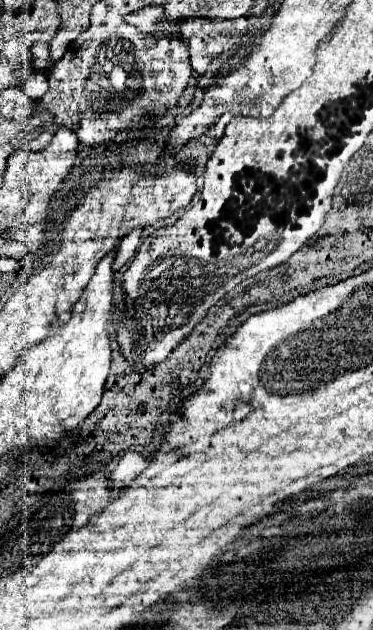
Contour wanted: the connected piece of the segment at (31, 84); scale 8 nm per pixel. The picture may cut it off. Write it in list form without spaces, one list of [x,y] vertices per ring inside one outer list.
[[[34,70],[28,80],[24,82],[24,92],[28,94],[28,98],[34,102],[38,98],[42,98],[42,94],[48,90],[48,78],[44,70]]]

